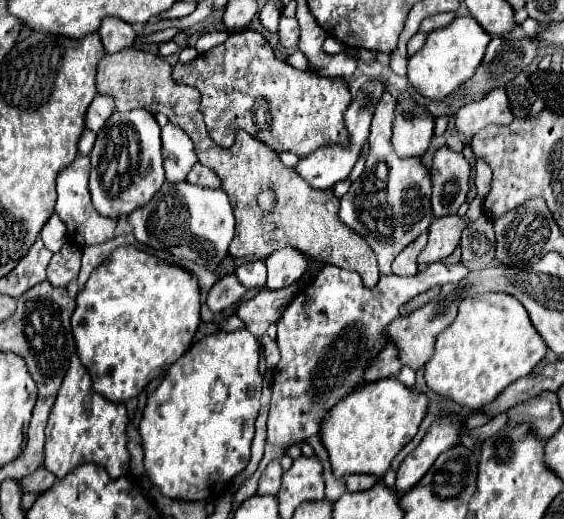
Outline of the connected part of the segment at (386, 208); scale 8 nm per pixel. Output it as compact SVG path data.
M386 92L378 102L372 118L366 168L340 200L340 220L348 224L354 232L358 232L376 252L380 274L390 274L392 260L422 232L426 232L430 222L434 220L430 208L430 172L418 158L398 158L392 148L390 136L394 124L394 110L396 98Z

